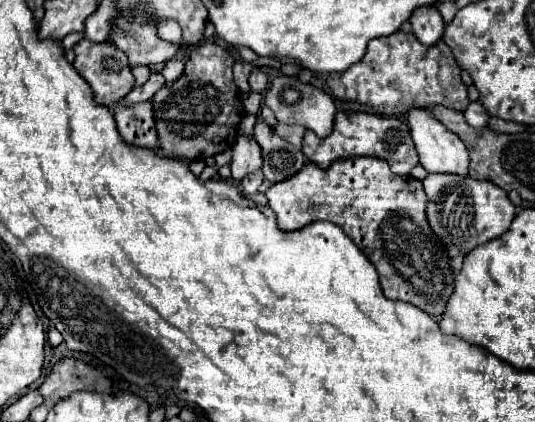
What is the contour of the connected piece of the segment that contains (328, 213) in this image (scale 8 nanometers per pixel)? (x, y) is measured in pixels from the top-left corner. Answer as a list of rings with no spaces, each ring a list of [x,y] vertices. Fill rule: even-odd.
[[[351,158],[335,160],[327,170],[321,170],[317,164],[305,164],[293,178],[269,186],[265,196],[269,200],[269,208],[277,216],[279,228],[285,232],[301,230],[317,220],[327,220],[343,228],[343,232],[367,254],[379,272],[379,282],[387,298],[409,302],[433,316],[435,322],[441,320],[447,300],[453,294],[453,270],[451,258],[447,250],[443,250],[443,242],[427,222],[427,196],[419,180],[413,176],[395,176],[389,170],[389,164],[381,158]]]

